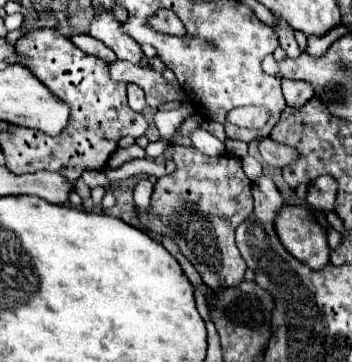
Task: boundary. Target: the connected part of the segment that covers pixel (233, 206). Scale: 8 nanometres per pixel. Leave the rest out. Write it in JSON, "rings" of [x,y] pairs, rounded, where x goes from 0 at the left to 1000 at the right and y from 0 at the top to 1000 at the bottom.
{"rings":[[[489,406],[500,472],[443,500],[426,577],[392,577],[398,616],[455,655],[489,655],[511,699],[602,798],[688,782],[699,727],[670,682],[665,638],[716,588],[716,500],[659,423],[591,434],[557,406]]]}

